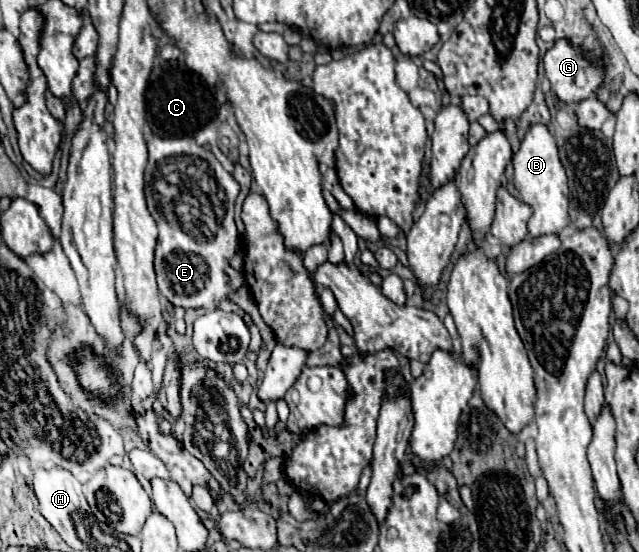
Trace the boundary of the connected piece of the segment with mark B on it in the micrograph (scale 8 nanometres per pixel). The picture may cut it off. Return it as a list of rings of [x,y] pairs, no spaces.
[[[533,124],[525,138],[521,140],[521,148],[513,154],[513,184],[521,194],[521,200],[533,208],[529,218],[529,234],[543,236],[543,234],[559,234],[565,226],[571,224],[567,208],[569,208],[569,188],[567,188],[567,174],[557,154],[557,144],[553,134],[545,124]]]

